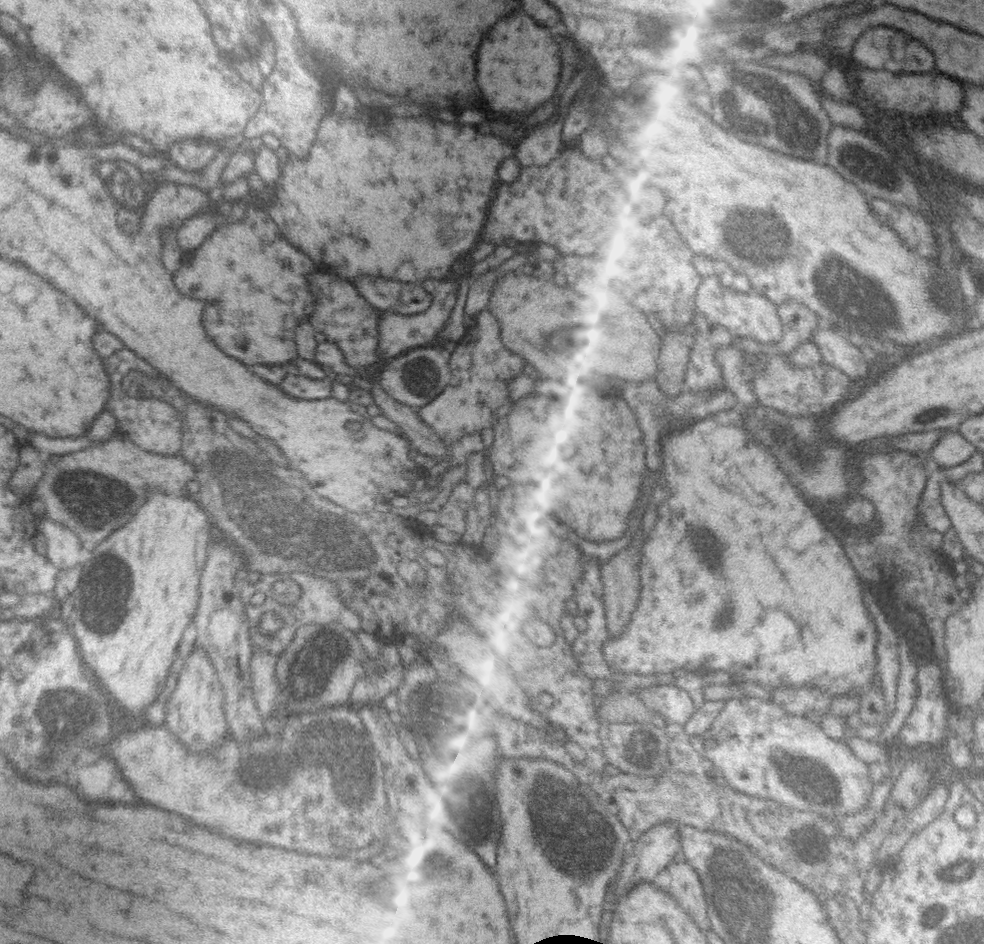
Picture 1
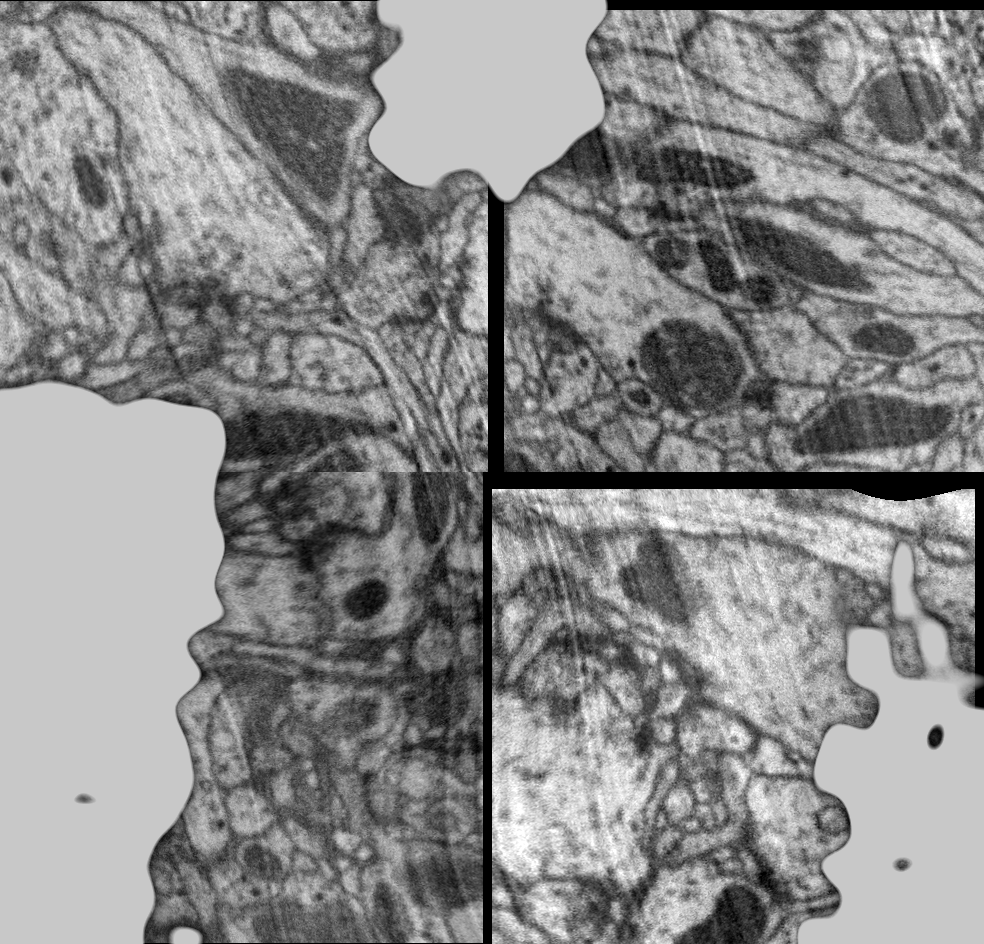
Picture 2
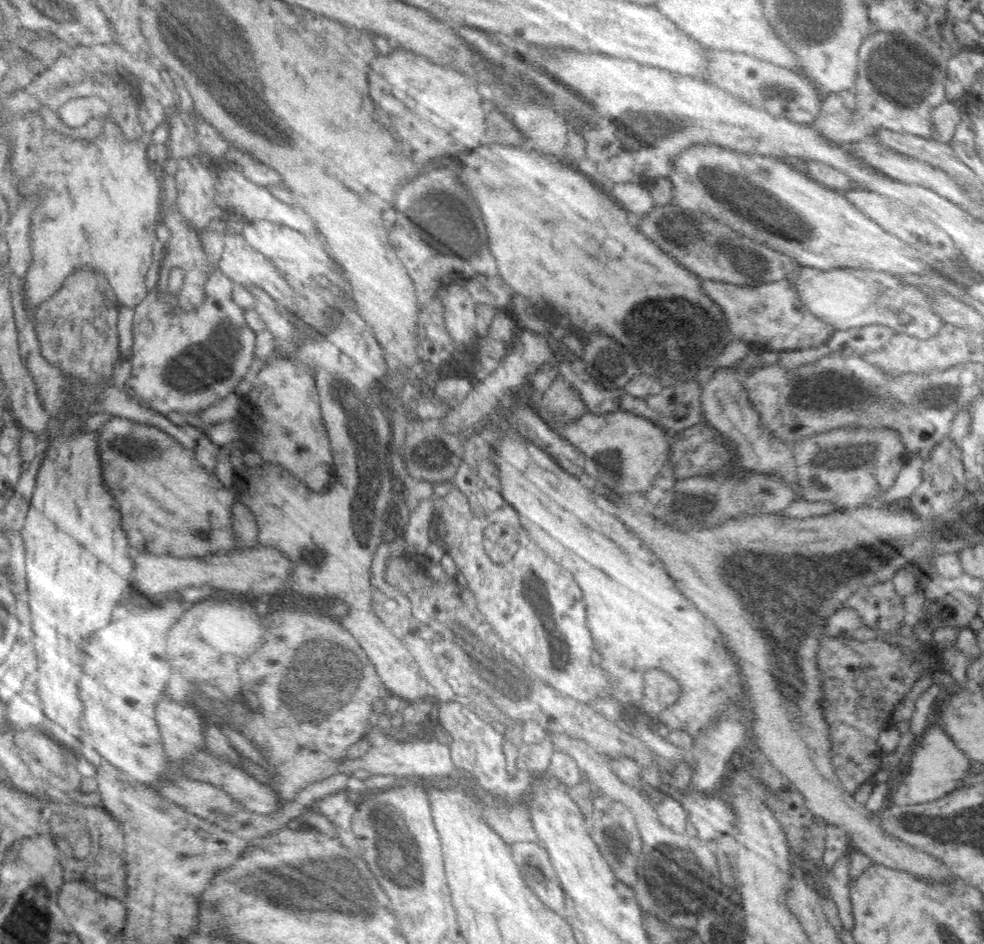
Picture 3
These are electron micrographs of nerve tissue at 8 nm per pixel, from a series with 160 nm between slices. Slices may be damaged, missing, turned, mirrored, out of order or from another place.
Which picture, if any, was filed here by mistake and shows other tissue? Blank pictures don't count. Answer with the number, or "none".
none

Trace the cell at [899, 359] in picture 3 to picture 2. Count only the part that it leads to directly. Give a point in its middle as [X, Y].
[954, 362]

